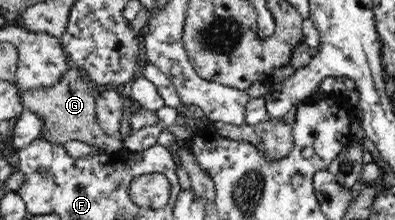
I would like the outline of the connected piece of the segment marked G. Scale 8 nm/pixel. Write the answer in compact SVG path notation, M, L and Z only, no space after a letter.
M71 65L54 87L25 91L21 96L23 107L44 121L41 139L62 146L80 142L88 147L99 148L100 153L116 153L124 148L124 142L118 136L108 136L101 130L95 114L95 87L84 80L82 71L75 66Z

